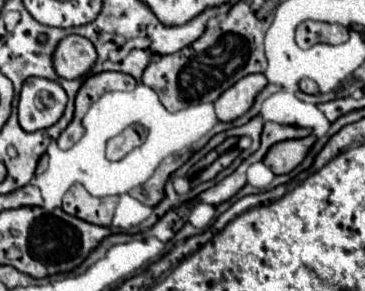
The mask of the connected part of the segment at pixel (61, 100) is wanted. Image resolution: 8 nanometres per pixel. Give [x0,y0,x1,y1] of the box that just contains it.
[19,77,67,131]

